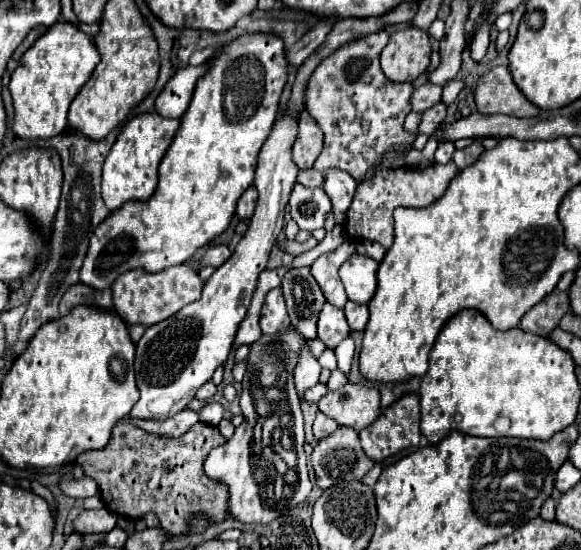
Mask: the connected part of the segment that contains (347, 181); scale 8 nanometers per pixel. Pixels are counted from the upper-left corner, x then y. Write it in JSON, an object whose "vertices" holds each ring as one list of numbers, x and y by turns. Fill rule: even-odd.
{"vertices":[[327,169,325,171,325,183,323,189,331,197,333,211,335,211,335,223,338,225,345,224,345,215,351,205,351,199,357,189,357,181,349,177,349,173,339,171,339,169]]}

